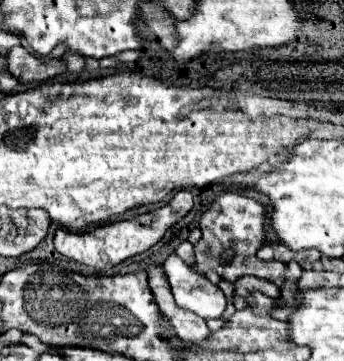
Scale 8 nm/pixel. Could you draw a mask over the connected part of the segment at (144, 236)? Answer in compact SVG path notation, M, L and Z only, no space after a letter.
M182 190L178 192L168 204L164 204L162 208L158 210L152 210L152 212L146 212L134 220L120 220L120 222L112 222L112 224L106 224L102 228L96 228L96 230L90 230L90 232L72 232L72 230L56 230L56 236L54 236L54 246L56 250L66 256L66 258L72 258L76 262L82 262L82 264L88 264L96 270L104 270L106 266L114 266L114 264L120 264L124 262L126 258L130 256L136 256L140 252L146 252L148 248L152 248L164 234L168 228L172 228L178 220L182 220L194 206L194 198L188 190Z

